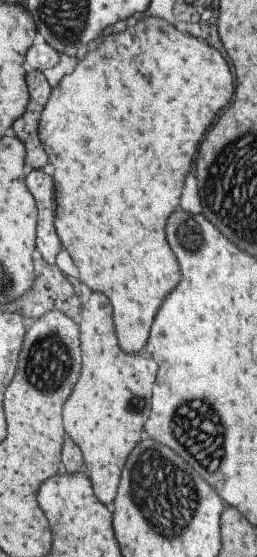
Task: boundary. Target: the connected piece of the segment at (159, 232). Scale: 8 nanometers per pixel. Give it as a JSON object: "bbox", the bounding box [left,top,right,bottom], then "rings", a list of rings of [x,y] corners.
{"bbox":[37,18,233,354],"rings":[[[145,18],[137,20],[127,32],[121,32],[121,36],[103,40],[99,50],[87,52],[75,64],[73,72],[61,78],[55,92],[49,91],[47,104],[39,114],[37,134],[55,168],[55,232],[67,248],[79,280],[91,290],[105,294],[111,302],[112,322],[121,352],[137,354],[144,348],[147,330],[163,296],[179,280],[177,262],[165,242],[165,218],[177,206],[197,142],[211,124],[217,108],[229,102],[231,92],[233,76],[229,64],[215,48],[199,38],[177,32],[159,18]]]}

